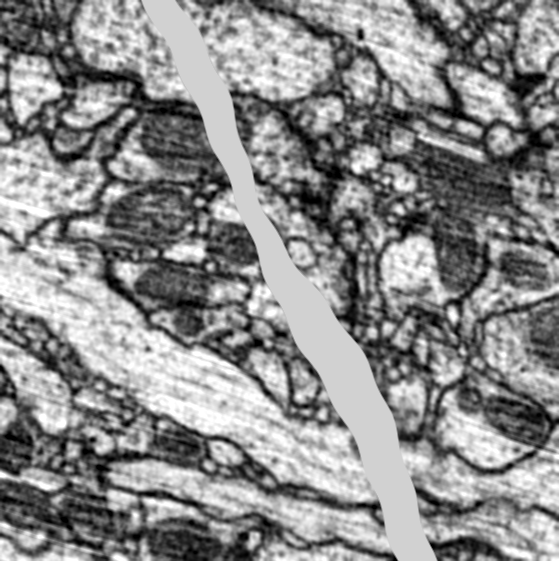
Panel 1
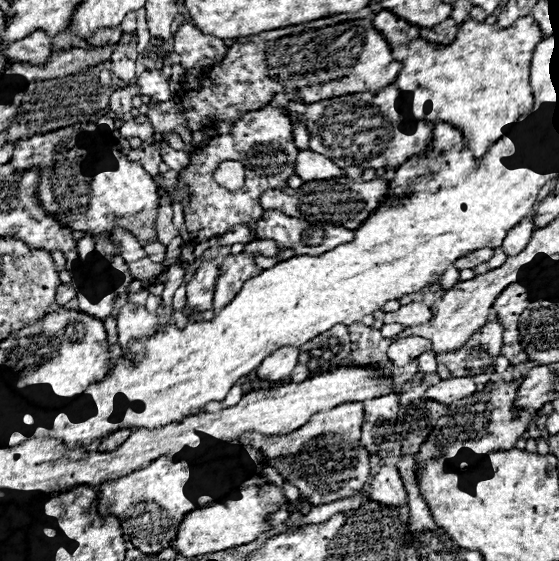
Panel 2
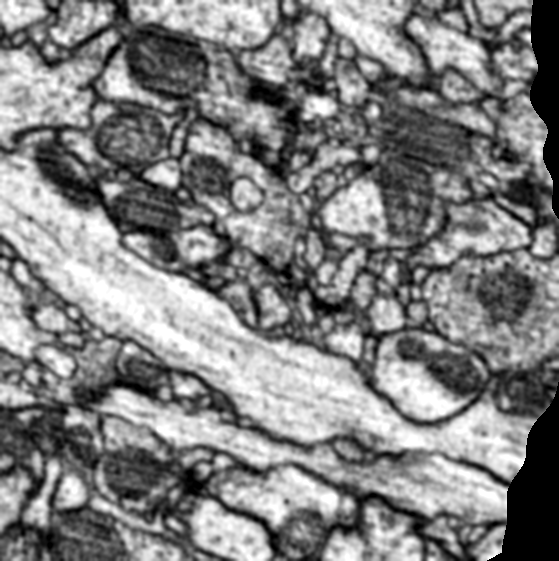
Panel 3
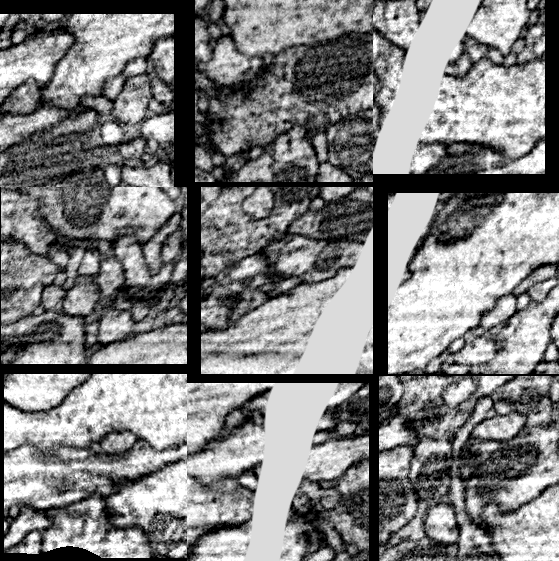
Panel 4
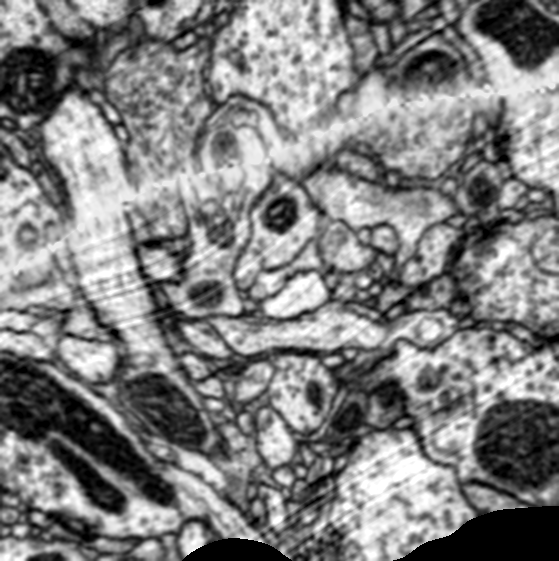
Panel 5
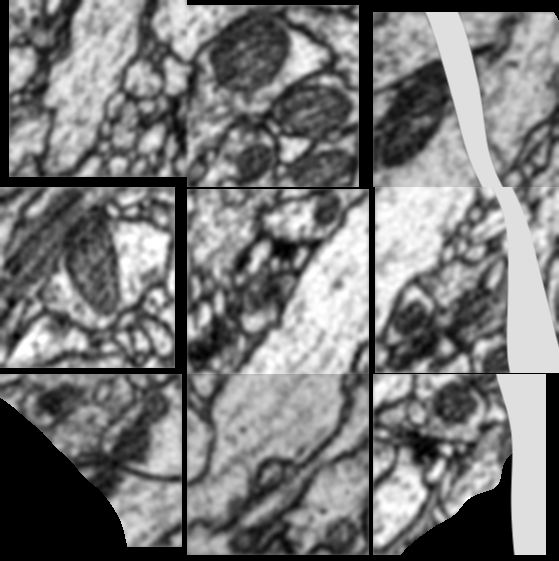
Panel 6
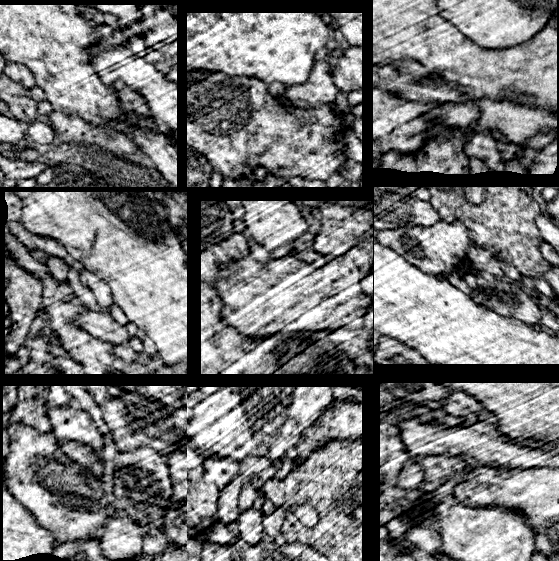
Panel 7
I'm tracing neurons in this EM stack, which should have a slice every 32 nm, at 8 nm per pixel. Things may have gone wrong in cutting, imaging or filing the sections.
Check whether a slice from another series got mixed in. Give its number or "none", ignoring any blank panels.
5

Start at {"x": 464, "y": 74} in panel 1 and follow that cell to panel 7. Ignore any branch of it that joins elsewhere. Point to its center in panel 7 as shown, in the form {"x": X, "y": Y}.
{"x": 170, "y": 105}

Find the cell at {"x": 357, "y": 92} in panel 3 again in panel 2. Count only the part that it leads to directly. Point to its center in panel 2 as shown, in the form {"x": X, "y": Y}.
{"x": 123, "y": 65}

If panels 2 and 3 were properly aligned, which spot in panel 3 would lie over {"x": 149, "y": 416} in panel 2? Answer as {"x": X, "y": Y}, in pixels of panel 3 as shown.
{"x": 313, "y": 430}

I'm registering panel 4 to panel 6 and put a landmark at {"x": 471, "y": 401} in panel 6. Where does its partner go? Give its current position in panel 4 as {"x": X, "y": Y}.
{"x": 399, "y": 505}

